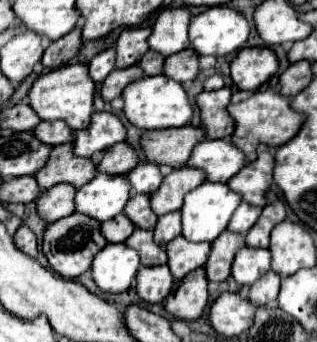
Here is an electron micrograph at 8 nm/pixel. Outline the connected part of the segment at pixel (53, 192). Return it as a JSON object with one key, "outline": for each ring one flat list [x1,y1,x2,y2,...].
{"outline":[[56,185,46,189,36,201,40,217,44,217,48,223,54,223,62,217,72,215,76,211,76,203,74,203,76,191,78,191,76,187,68,187,68,185]]}

